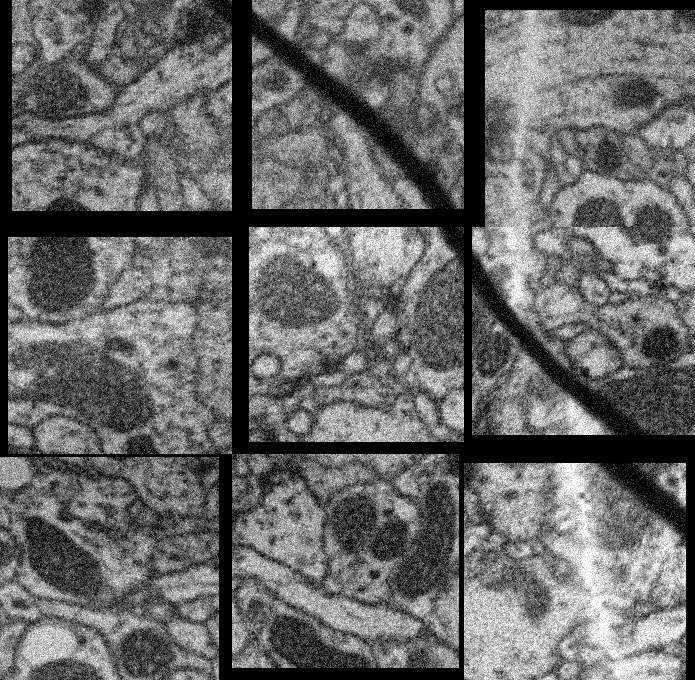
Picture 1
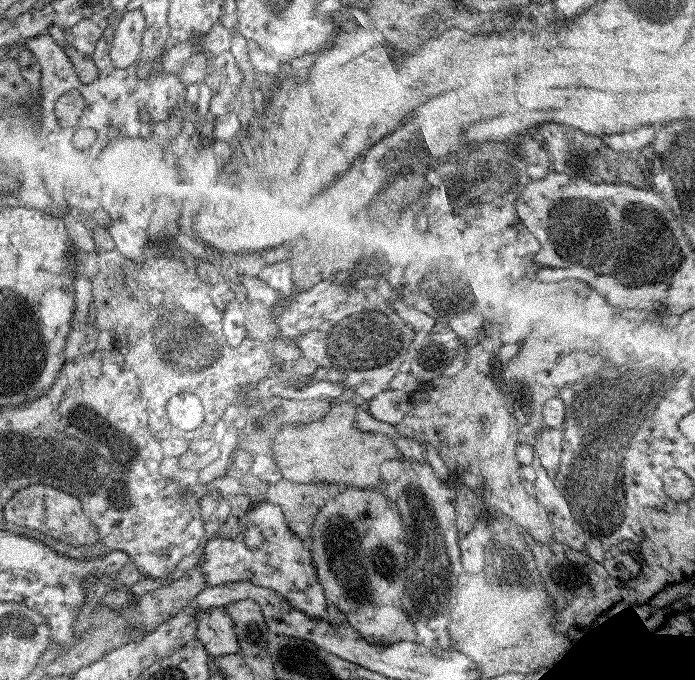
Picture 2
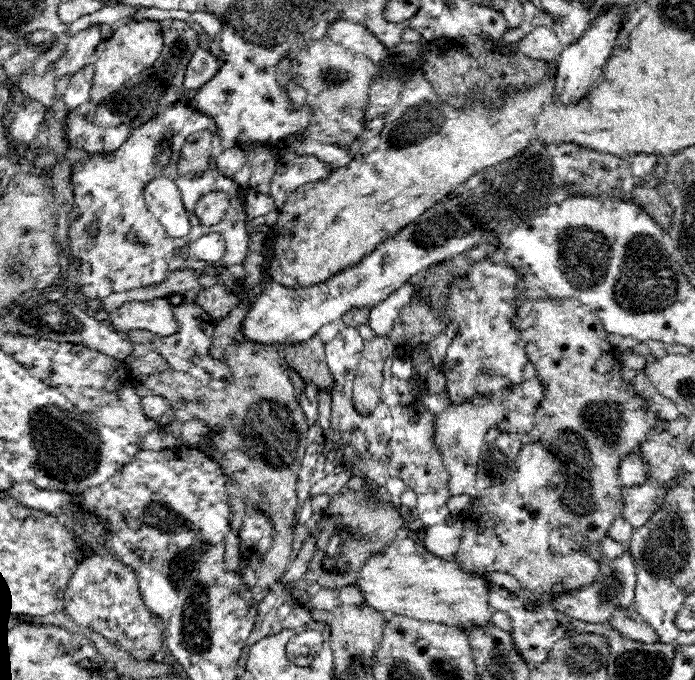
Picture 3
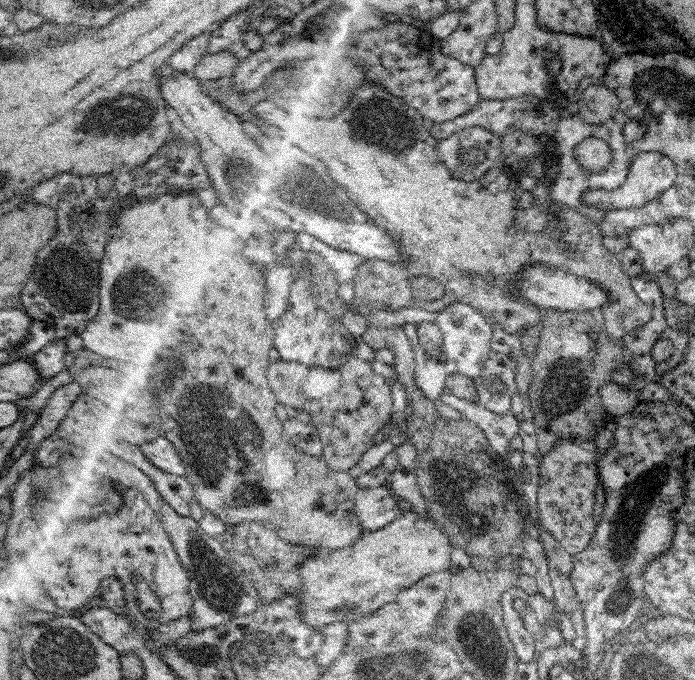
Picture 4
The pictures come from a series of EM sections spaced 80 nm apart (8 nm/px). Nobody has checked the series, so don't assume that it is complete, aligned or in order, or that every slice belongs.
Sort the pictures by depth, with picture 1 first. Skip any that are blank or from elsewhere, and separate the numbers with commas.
1, 2, 3, 4

